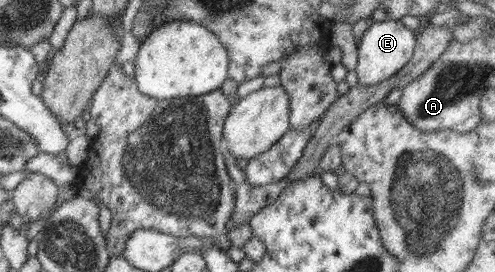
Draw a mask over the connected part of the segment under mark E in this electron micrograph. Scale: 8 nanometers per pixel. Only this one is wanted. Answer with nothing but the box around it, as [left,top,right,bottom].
[355,20,417,85]

